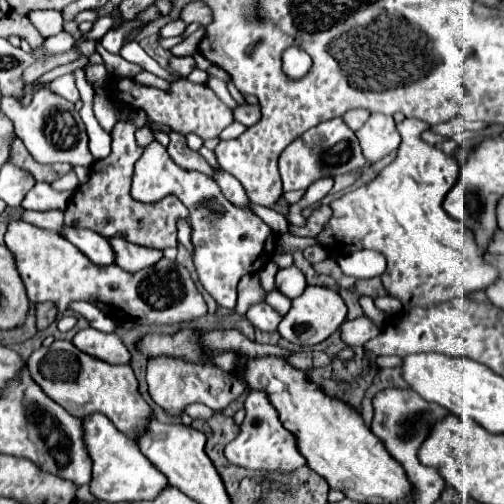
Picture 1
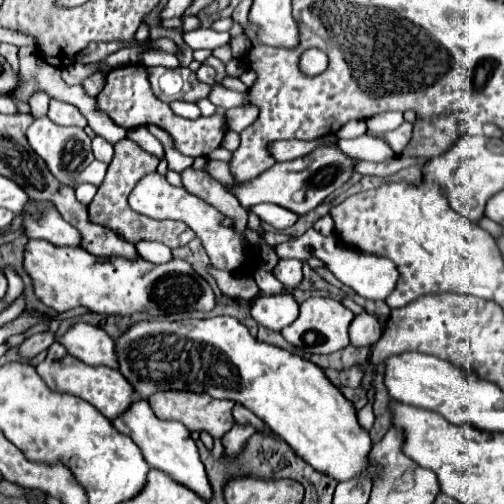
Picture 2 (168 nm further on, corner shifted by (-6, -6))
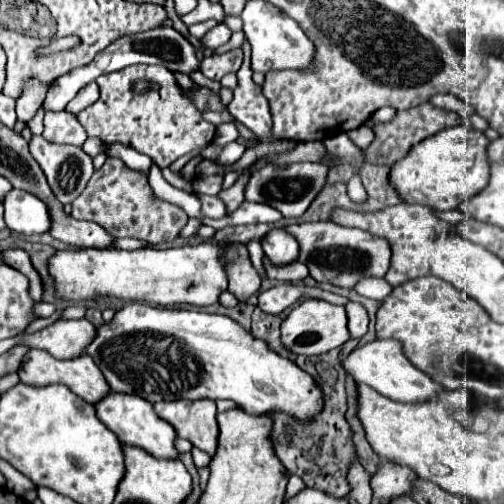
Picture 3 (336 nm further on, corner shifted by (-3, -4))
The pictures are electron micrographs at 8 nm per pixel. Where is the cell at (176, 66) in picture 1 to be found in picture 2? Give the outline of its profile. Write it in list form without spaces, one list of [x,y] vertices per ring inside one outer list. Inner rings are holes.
[[[202,64],[202,66],[198,68],[196,76],[198,76],[198,80],[200,80],[200,82],[206,82],[206,84],[210,84],[210,86],[214,86],[214,84],[216,84],[216,70],[214,70],[212,66]]]

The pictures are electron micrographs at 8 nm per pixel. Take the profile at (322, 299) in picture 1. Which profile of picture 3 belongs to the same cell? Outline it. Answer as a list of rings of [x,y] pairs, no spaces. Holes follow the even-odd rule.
[[[313,298],[303,300],[289,312],[289,316],[281,324],[281,342],[285,344],[285,348],[303,356],[329,352],[333,348],[339,348],[347,340],[349,332],[347,332],[345,306],[335,306],[325,300],[313,300]]]

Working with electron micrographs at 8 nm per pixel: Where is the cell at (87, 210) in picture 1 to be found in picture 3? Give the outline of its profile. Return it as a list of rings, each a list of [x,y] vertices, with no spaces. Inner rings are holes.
[[[107,158],[107,162],[95,170],[83,194],[73,202],[71,216],[101,224],[113,238],[131,236],[151,244],[173,242],[187,224],[187,214],[181,208],[167,204],[153,194],[151,186],[147,184],[147,174],[129,170],[129,166],[125,166],[125,162],[119,158]]]

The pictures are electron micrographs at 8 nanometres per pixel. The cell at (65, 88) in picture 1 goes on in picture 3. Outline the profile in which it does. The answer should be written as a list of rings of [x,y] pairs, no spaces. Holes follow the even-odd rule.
[[[67,110],[45,112],[43,136],[51,142],[63,142],[63,144],[75,144],[75,146],[81,146],[87,138],[85,128],[77,122],[77,116]]]

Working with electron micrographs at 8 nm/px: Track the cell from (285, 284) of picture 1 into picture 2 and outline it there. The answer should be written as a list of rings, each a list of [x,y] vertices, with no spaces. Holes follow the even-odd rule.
[[[282,258],[278,266],[274,268],[274,276],[284,284],[284,286],[296,286],[302,282],[302,262],[296,258]]]

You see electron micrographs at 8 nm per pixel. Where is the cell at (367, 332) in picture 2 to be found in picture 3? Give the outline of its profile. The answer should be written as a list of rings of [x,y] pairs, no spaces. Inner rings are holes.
[[[349,302],[347,306],[347,328],[349,328],[349,334],[351,338],[361,338],[367,334],[367,326],[369,326],[369,316],[367,316],[367,310],[363,304],[359,302]]]

